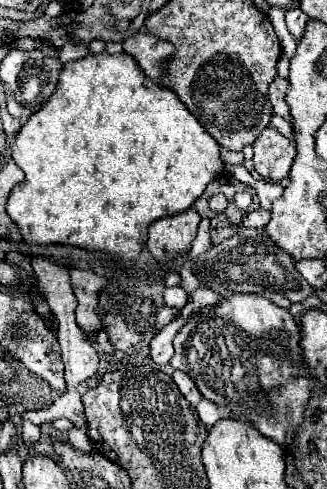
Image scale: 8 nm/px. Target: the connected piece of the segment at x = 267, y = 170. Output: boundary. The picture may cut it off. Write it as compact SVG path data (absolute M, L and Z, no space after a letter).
M268 126L254 142L254 168L260 176L280 182L288 176L296 156L294 144L284 138L274 126Z

